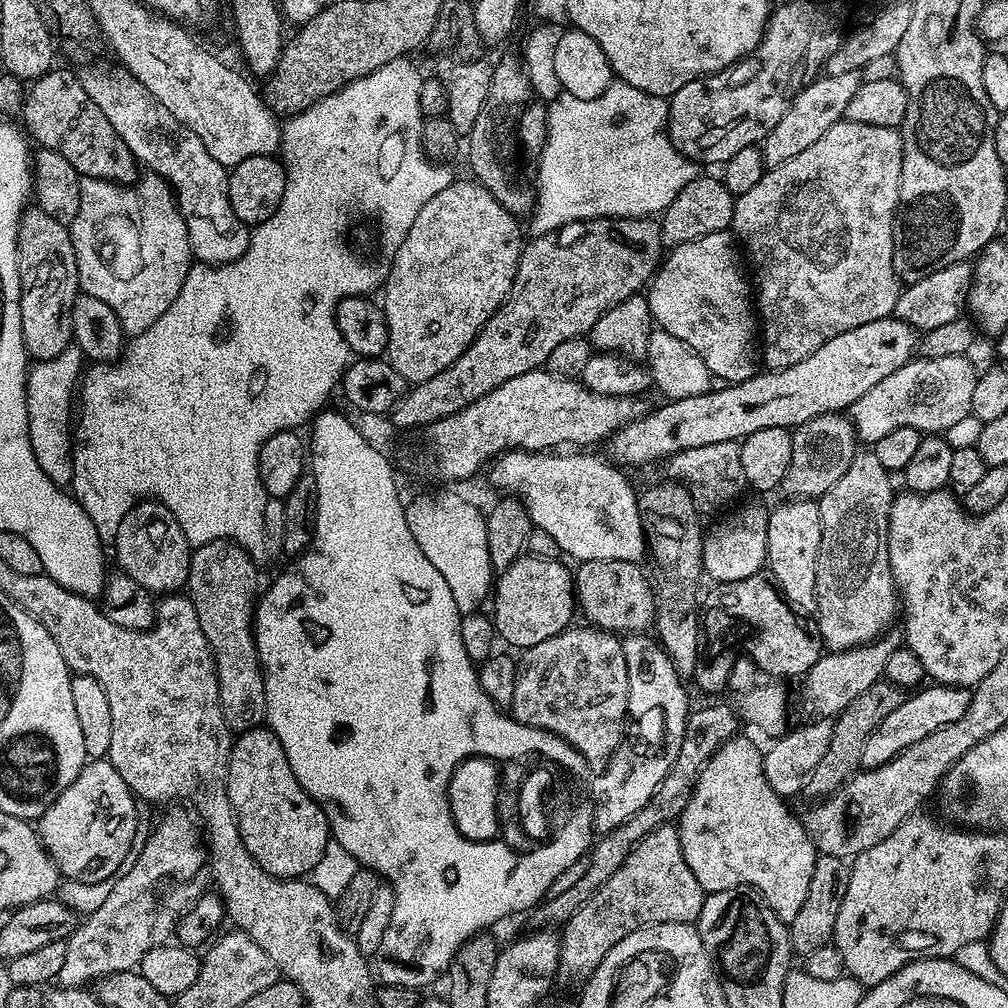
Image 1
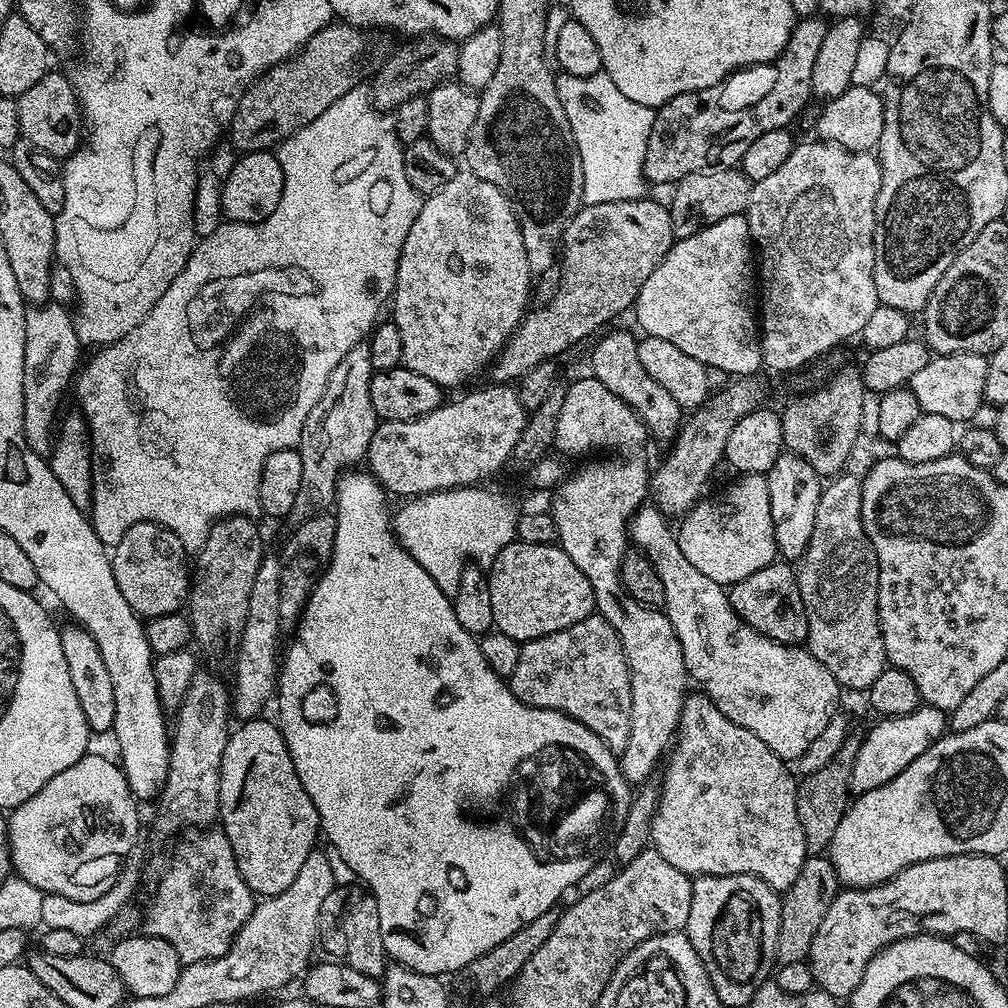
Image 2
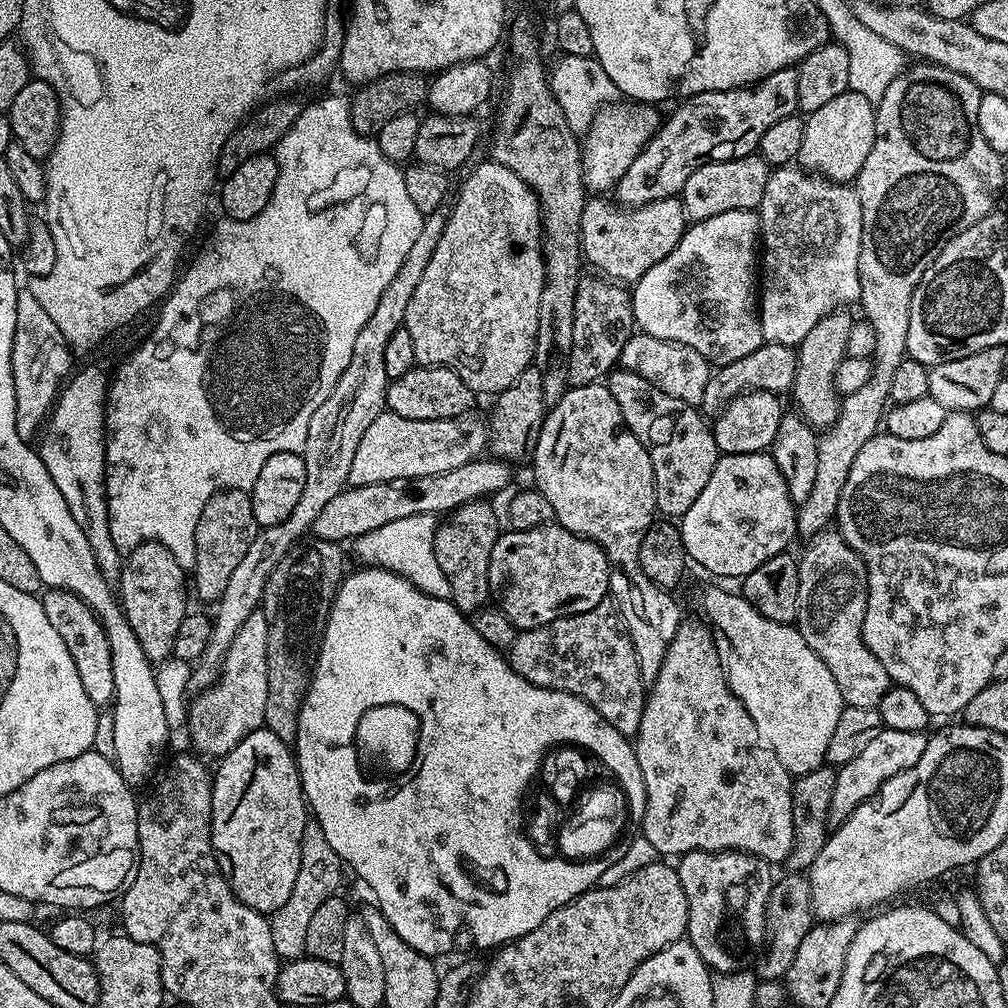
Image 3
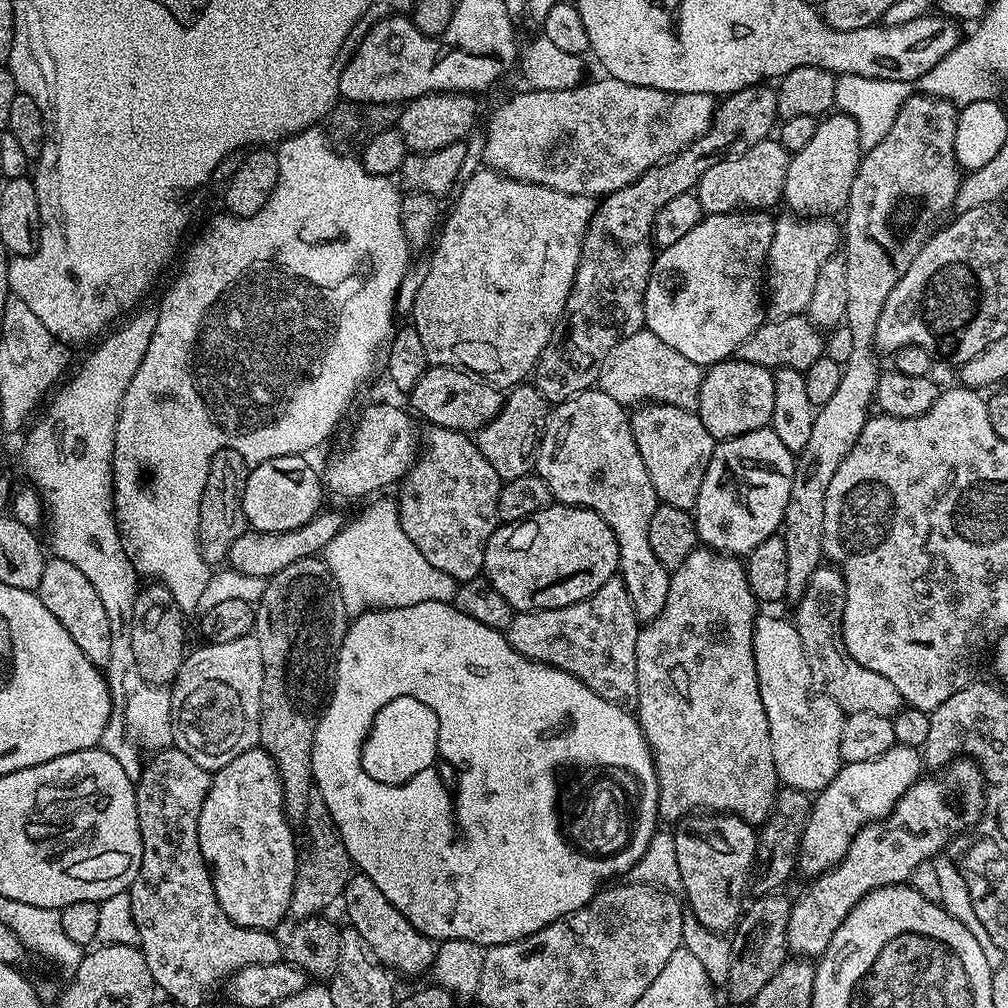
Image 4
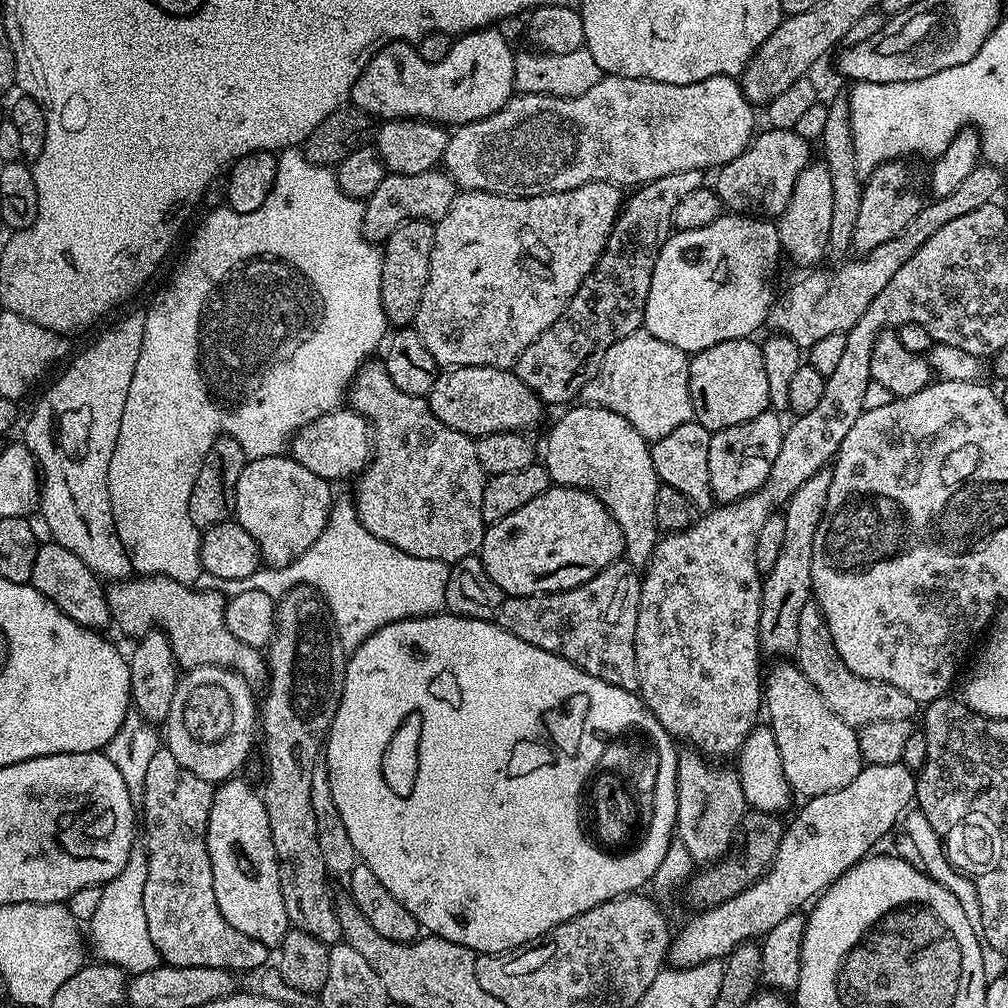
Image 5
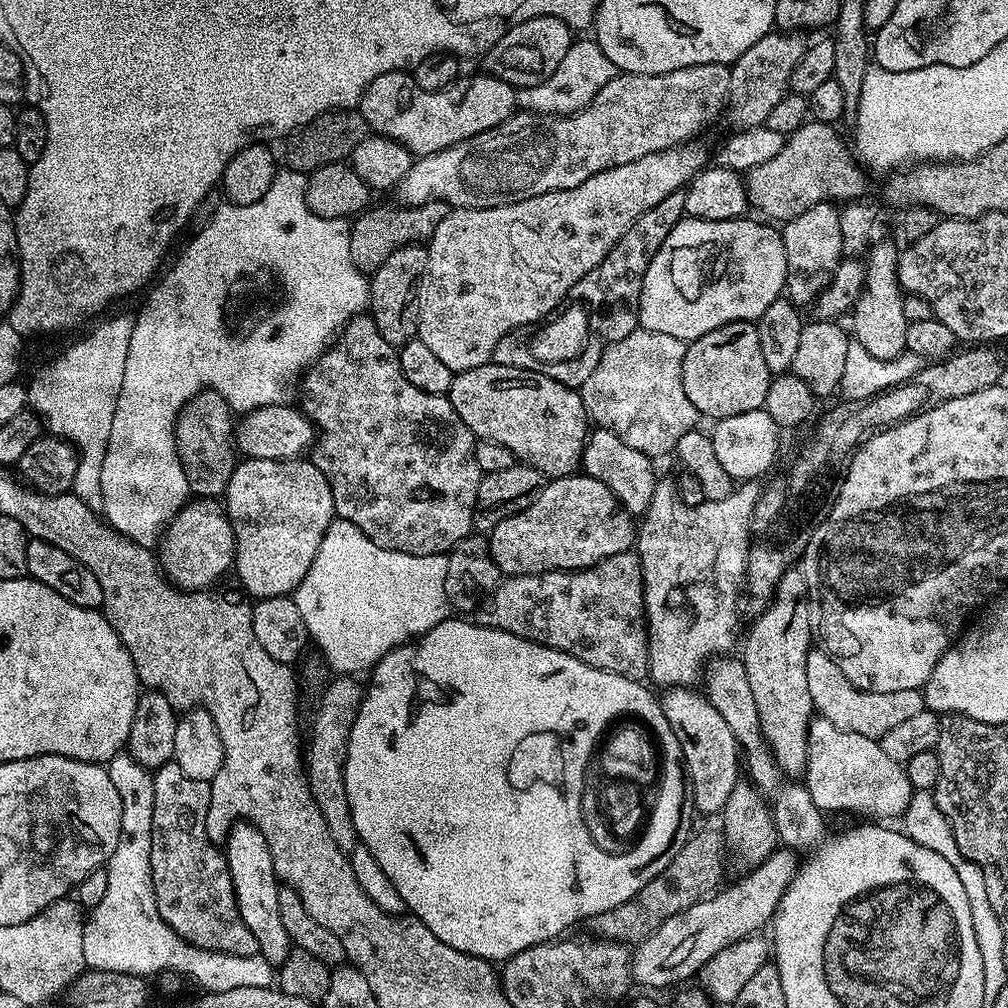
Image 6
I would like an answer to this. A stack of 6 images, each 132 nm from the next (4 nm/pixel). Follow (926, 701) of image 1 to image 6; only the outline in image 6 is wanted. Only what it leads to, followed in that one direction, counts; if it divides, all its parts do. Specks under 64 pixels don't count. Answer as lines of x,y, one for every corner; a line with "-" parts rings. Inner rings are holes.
784,846
779,850
771,852
763,862
761,862
756,868
751,869
742,880
738,881
737,884
732,884
728,889
725,887
723,890
717,891
715,895
707,900
700,900
694,906
690,906
684,912
674,914
674,918
666,918
666,922
662,922
662,926
658,926
658,930
654,930
654,934
650,934
650,938
646,938
641,944
635,945
634,951
631,953
630,959
632,961
632,978
633,981
638,985
641,984
644,990
652,990
648,988
668,988
671,984
680,984
683,980
688,980
697,975
701,968
706,966
706,962
710,962
710,958
714,958
714,954
718,954
718,950
726,950
726,946
730,946
734,942
744,940
748,936
753,936
761,931
760,927
767,925
771,921
772,917
776,914
776,907
780,904
782,894
786,894
788,884
792,880
792,877
796,874
798,867
798,859
796,860
797,853
793,849

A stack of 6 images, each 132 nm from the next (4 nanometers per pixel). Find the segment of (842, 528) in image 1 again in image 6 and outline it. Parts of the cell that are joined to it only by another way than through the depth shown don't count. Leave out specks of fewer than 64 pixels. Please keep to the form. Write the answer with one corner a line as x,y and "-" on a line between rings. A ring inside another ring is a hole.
813,650
806,658
806,683
810,689
812,707
823,719
834,722
834,726
838,726
843,732
862,734
871,740
884,736
886,730
906,722
906,718
925,711
925,693
921,689
894,690
890,694
878,694
856,688
822,650

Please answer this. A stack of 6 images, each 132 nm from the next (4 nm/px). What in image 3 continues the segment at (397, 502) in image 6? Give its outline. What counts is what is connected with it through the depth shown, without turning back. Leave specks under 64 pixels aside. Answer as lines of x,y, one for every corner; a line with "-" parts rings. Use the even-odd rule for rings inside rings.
487,499
471,500
463,504
447,517
448,520
439,525
434,538
434,558
438,558
438,566
442,566
442,574
446,574
446,582
450,582
452,603
465,614
477,612
490,600
490,554
494,550
496,537
501,535
502,524
498,521
498,513

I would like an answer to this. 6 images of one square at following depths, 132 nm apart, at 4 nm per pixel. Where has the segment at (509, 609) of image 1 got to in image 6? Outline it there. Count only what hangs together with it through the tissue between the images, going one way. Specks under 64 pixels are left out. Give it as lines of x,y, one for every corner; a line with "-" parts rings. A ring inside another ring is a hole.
583,474
557,476
549,479
544,488
518,514
498,522
487,537
488,553
494,558
505,577
539,576
541,572
570,572
581,568
592,568
598,562
610,558
614,554
622,554
633,547
637,525
618,498
598,478
590,478

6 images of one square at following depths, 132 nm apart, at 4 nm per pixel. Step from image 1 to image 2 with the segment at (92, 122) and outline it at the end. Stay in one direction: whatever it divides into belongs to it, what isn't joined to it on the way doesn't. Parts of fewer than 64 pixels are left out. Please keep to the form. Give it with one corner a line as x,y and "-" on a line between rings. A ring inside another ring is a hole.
55,70
44,73
26,94
16,100
20,134
38,150
57,158
67,158
82,144
82,113
71,79

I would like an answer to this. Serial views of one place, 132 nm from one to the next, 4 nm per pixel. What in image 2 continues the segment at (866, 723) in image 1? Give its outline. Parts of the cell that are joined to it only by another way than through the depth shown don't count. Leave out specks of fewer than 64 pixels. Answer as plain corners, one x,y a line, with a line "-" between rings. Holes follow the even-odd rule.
850,734
838,754
822,770
814,770
814,774
803,777
796,785
796,805
798,806
798,822
802,826
802,834
806,838
806,850
810,854
827,853
832,844
834,830
838,830
838,822
842,822
844,813
850,803
850,774
854,766
854,758
860,749
861,737

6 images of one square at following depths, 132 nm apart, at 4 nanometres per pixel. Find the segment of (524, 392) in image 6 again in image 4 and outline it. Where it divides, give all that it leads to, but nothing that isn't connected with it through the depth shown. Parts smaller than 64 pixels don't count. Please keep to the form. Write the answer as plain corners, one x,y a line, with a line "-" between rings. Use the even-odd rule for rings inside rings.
439,366
429,367
422,378
418,378
418,382
412,387
410,399
413,408
411,411
417,417
420,415
424,422
469,434
475,434
486,427
504,405
504,396
496,385
473,376
471,372
465,372
463,368

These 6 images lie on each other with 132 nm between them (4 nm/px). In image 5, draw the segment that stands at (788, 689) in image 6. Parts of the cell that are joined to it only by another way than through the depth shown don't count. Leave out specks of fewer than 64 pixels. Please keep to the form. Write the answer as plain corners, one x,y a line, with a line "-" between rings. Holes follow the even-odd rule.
831,467
822,469
814,478
806,478
798,490
784,505
782,515
786,518
786,539
774,561
774,570
763,577
760,589
760,646
765,653
776,658
792,658
798,646
798,617
802,606
813,599
812,567
814,566
814,534
824,516
826,498
830,494

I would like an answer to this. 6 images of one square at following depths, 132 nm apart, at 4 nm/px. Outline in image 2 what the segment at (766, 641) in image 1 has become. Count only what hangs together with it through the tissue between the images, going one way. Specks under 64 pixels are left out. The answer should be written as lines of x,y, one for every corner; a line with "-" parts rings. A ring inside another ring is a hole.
773,562
762,570
742,578
742,582
727,589
728,601
742,620
758,630
766,638
779,644
800,646
808,639
808,623
802,606
800,581
793,565
788,562

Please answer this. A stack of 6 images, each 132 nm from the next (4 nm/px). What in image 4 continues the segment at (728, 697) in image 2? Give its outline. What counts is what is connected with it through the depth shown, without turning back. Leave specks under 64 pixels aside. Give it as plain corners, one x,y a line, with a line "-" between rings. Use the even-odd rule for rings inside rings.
757,615
752,630
752,650
758,674
758,690
762,694
762,706
770,726
770,746
774,754
777,781
785,788
819,794
842,766
840,739
846,713
830,697
814,690
812,671
806,662
806,650
802,650
802,638
791,619
779,620
776,616

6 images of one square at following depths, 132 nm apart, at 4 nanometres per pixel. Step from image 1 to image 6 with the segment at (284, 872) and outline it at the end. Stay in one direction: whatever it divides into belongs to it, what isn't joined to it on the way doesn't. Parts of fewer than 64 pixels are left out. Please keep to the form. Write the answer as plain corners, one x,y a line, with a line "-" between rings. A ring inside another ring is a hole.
237,822
228,831
223,854
224,859
228,861
242,922
246,922
250,934
254,934
255,940
258,941
258,955
274,966
284,964
286,958
290,958
294,945
290,934
286,934
282,913
278,911
278,890
281,885
276,879
274,862
270,858
270,846
266,846
266,838
262,838
262,834
254,825

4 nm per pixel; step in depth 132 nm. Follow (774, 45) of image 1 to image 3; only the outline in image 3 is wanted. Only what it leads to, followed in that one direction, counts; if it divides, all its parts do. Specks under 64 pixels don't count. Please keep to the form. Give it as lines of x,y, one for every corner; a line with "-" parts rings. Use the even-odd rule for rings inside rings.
703,92
681,99
672,113
663,117
660,129
650,138
638,158
630,162
630,170
622,174
614,189
621,205
640,208
662,198
679,197
686,178
707,164
751,156
759,149
756,130
744,132
740,124
732,124
734,115
732,92

